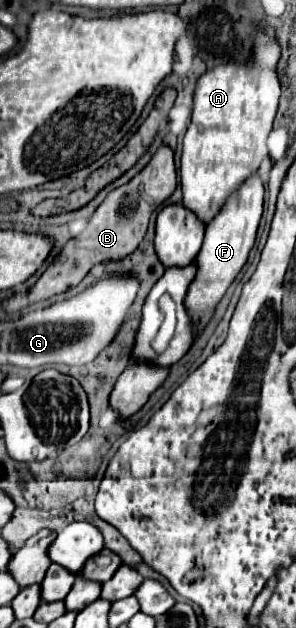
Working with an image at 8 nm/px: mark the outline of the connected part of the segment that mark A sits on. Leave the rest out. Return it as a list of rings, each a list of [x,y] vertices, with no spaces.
[[[272,30],[260,32],[256,40],[258,52],[250,66],[218,66],[200,76],[196,84],[192,122],[184,136],[180,186],[184,208],[196,214],[202,224],[210,224],[222,204],[226,204],[268,158],[266,142],[280,100],[280,84],[276,76],[280,48]]]

